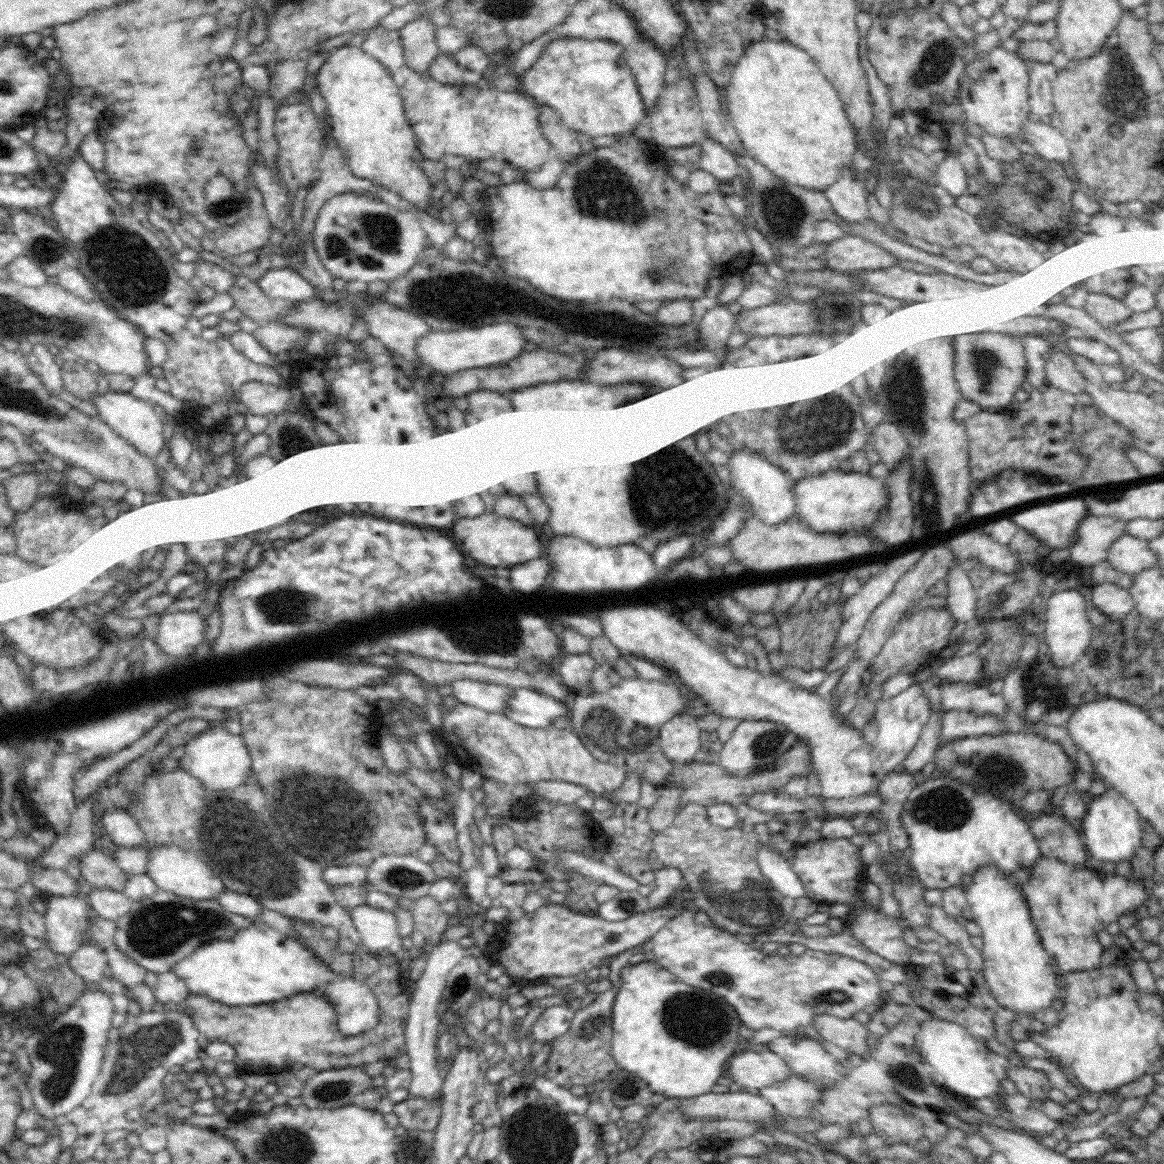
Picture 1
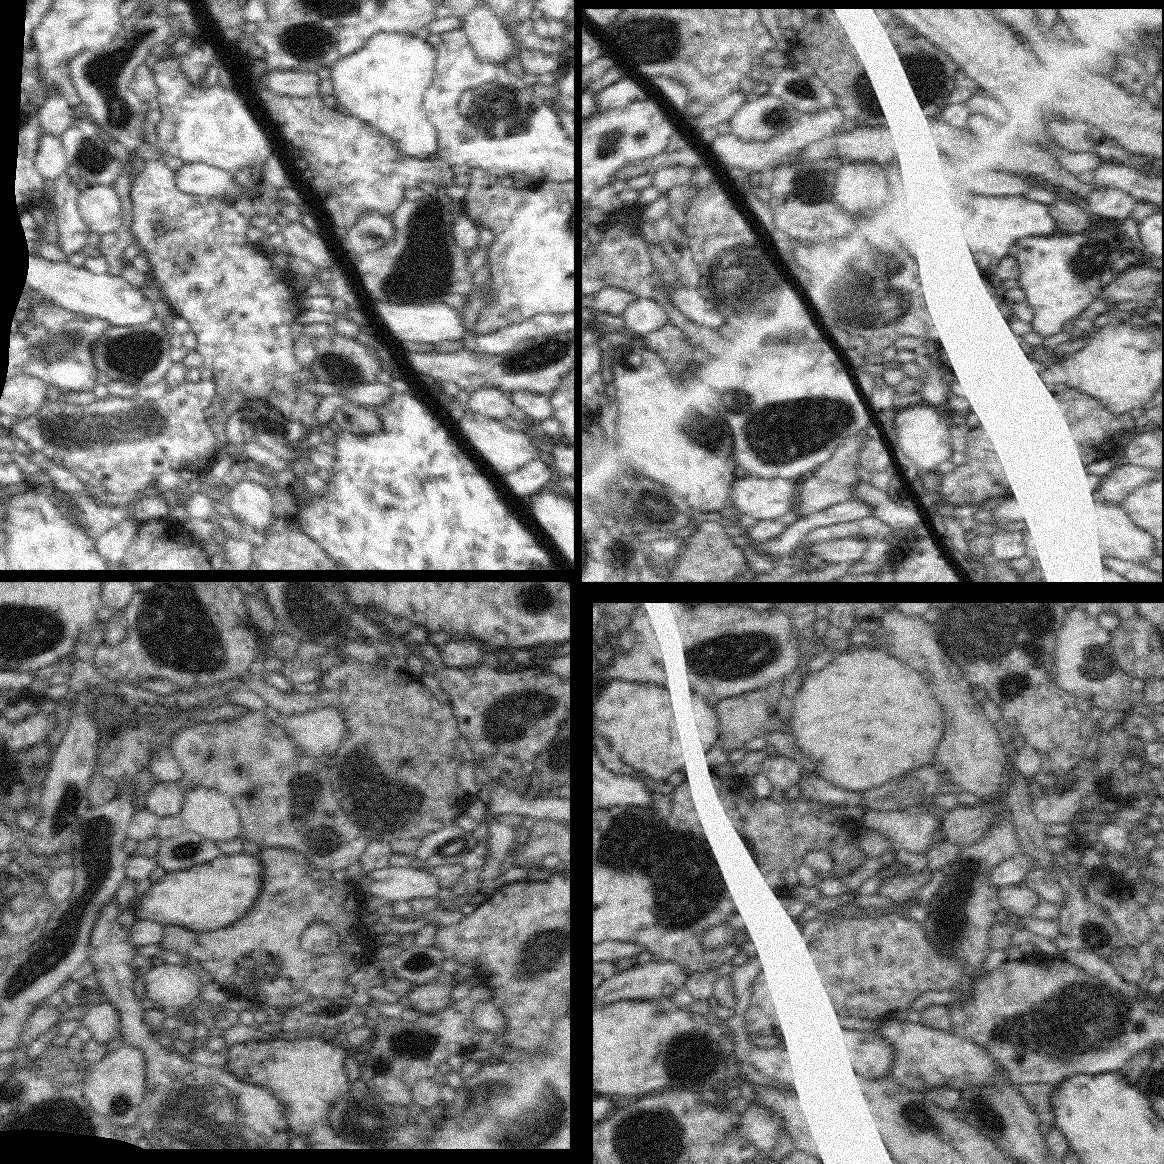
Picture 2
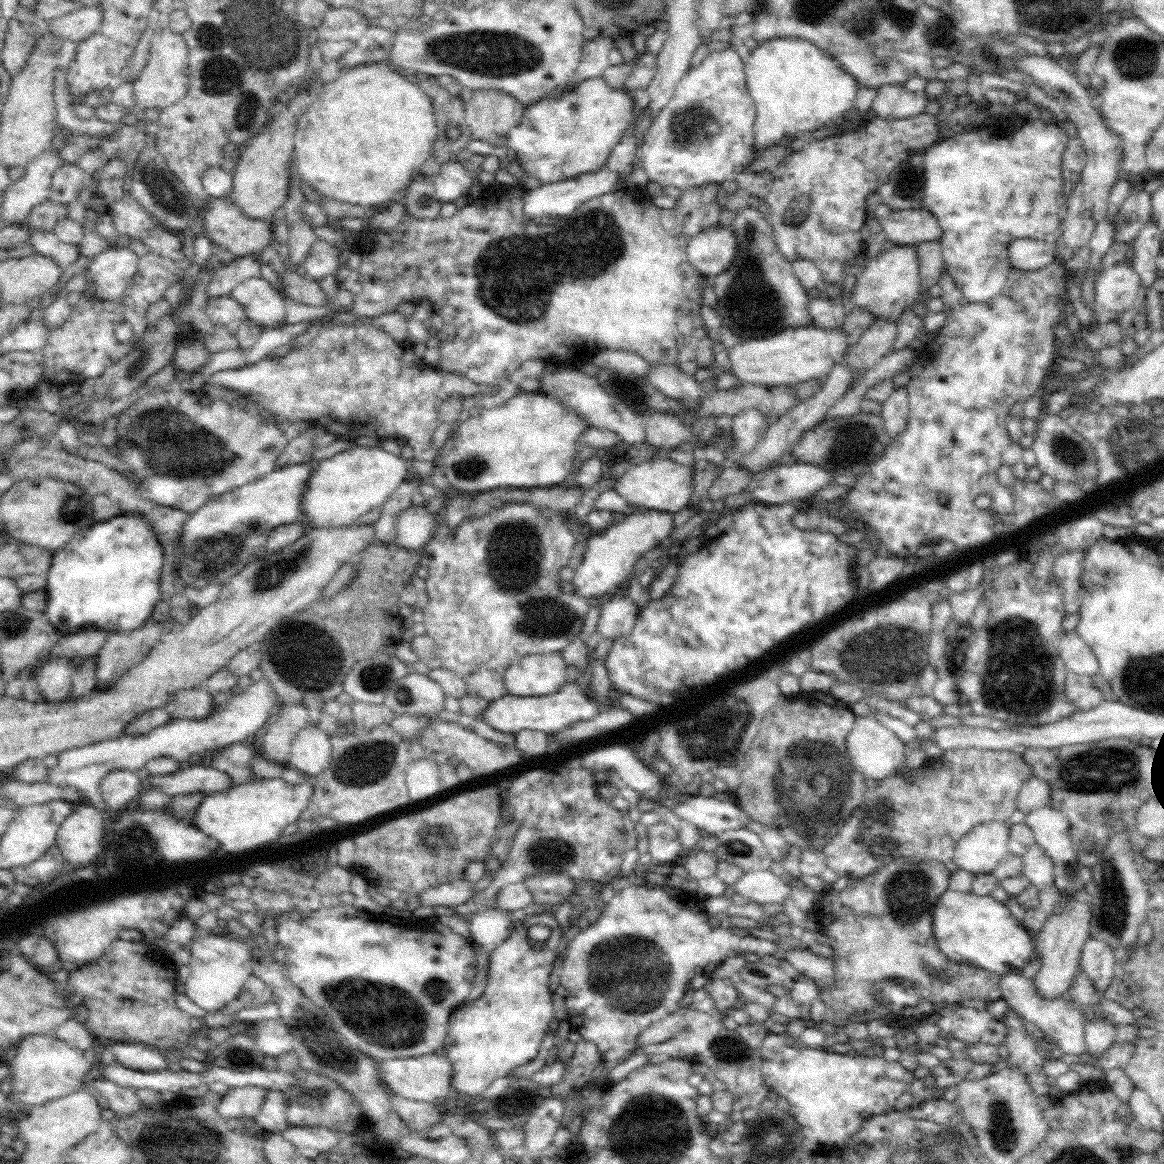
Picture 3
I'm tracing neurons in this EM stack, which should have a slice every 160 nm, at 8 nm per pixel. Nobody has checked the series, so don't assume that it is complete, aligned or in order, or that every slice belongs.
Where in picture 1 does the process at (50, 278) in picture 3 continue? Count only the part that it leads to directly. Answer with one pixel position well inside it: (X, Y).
(1106, 310)

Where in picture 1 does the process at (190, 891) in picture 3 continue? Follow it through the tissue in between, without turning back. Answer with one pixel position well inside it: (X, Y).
(1111, 1032)

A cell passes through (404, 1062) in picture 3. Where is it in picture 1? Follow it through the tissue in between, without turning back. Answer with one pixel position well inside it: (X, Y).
(754, 1069)

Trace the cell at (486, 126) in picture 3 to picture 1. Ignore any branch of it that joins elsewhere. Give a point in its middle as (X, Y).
(679, 121)

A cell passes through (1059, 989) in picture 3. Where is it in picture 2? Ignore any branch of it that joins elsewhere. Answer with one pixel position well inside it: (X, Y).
(215, 1129)

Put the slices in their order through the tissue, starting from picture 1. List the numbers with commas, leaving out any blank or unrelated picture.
1, 2, 3

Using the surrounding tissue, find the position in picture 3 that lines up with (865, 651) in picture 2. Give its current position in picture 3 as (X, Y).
(372, 62)

